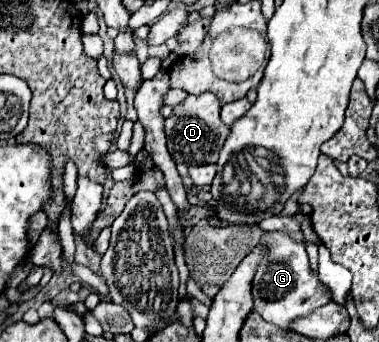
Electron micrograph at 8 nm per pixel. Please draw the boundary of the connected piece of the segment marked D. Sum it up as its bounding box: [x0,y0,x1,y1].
[165,92,229,166]

